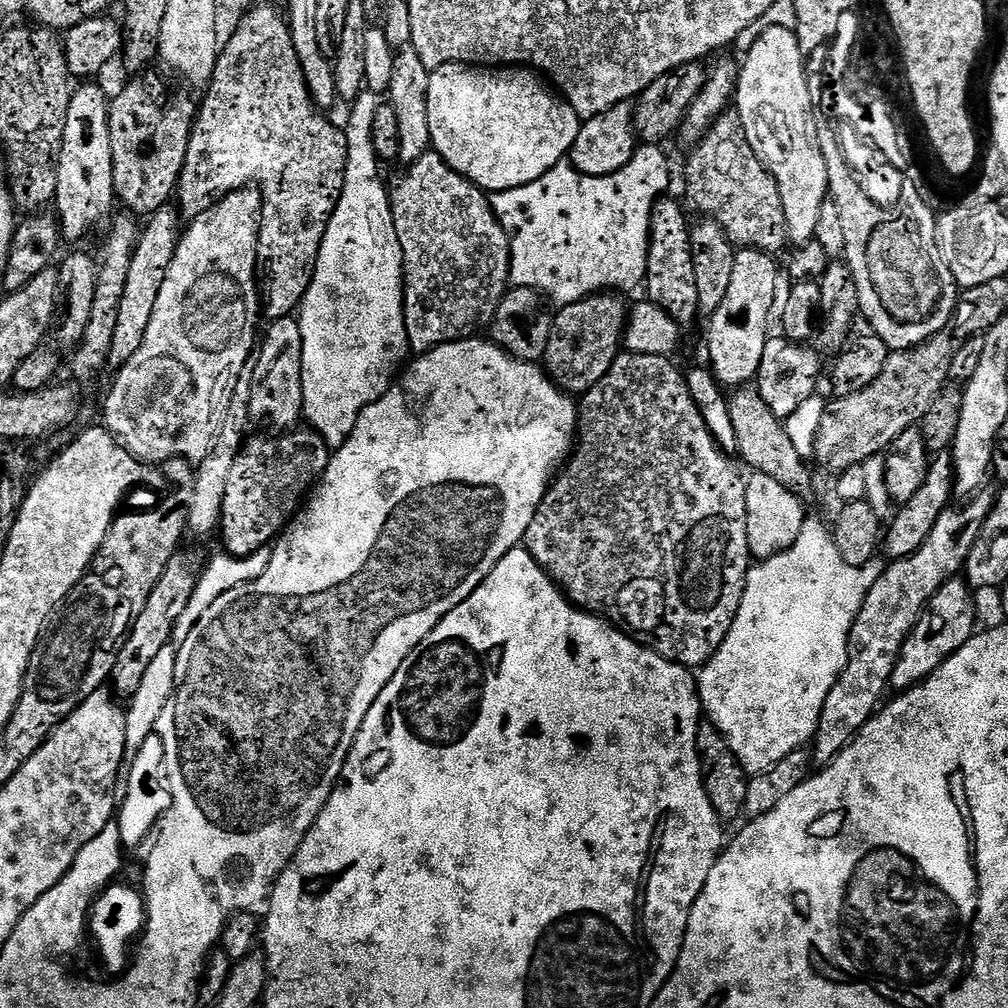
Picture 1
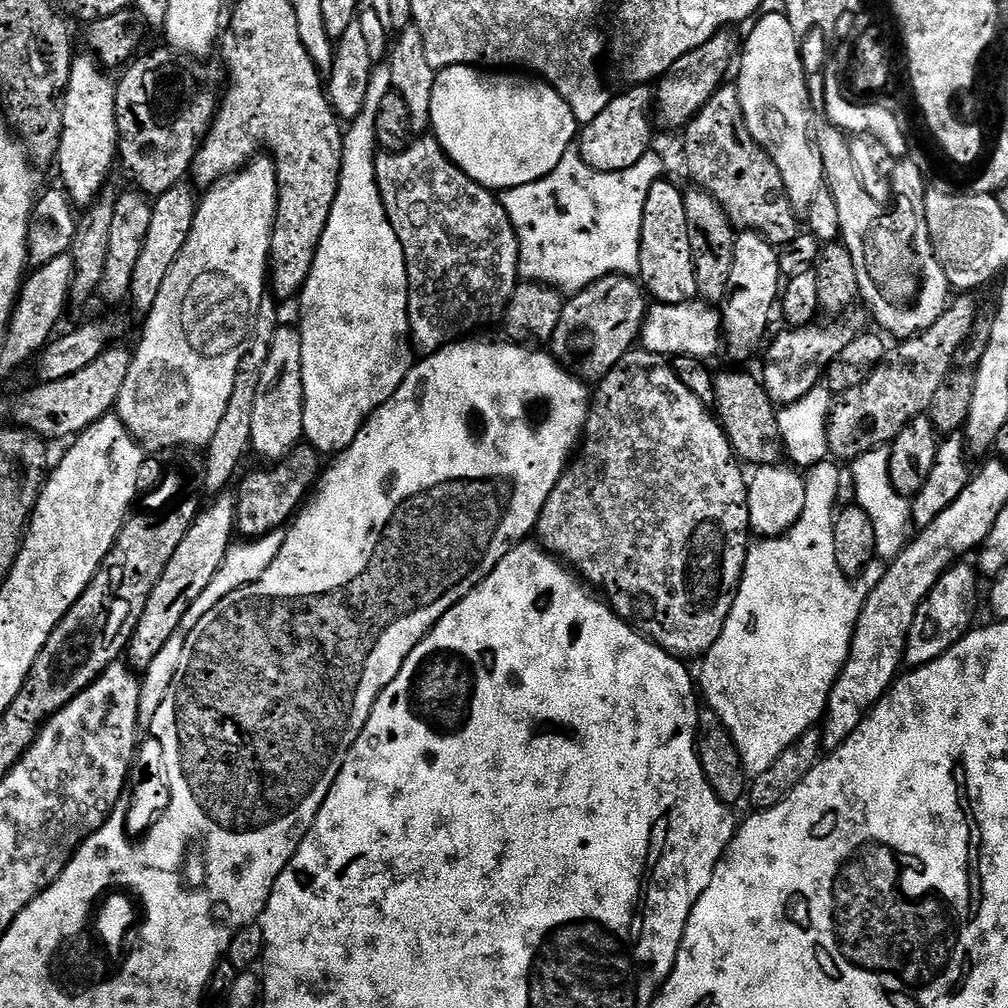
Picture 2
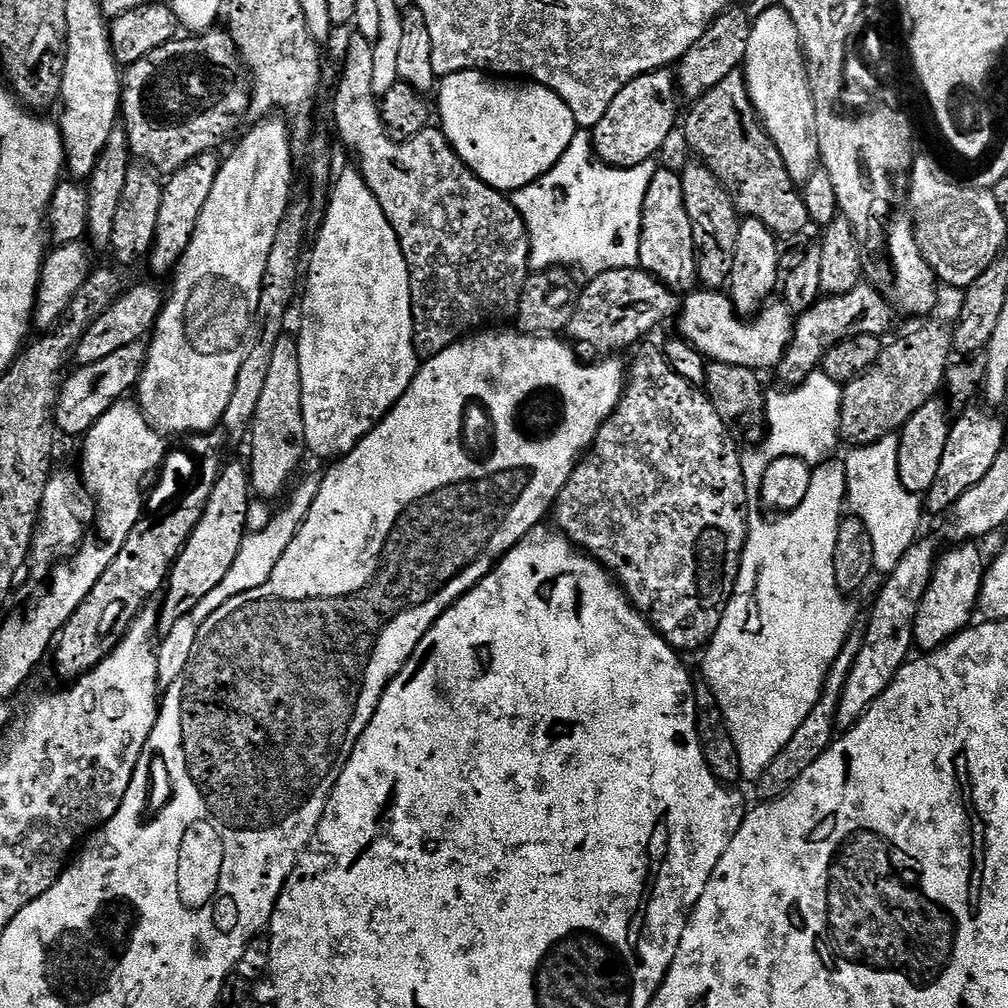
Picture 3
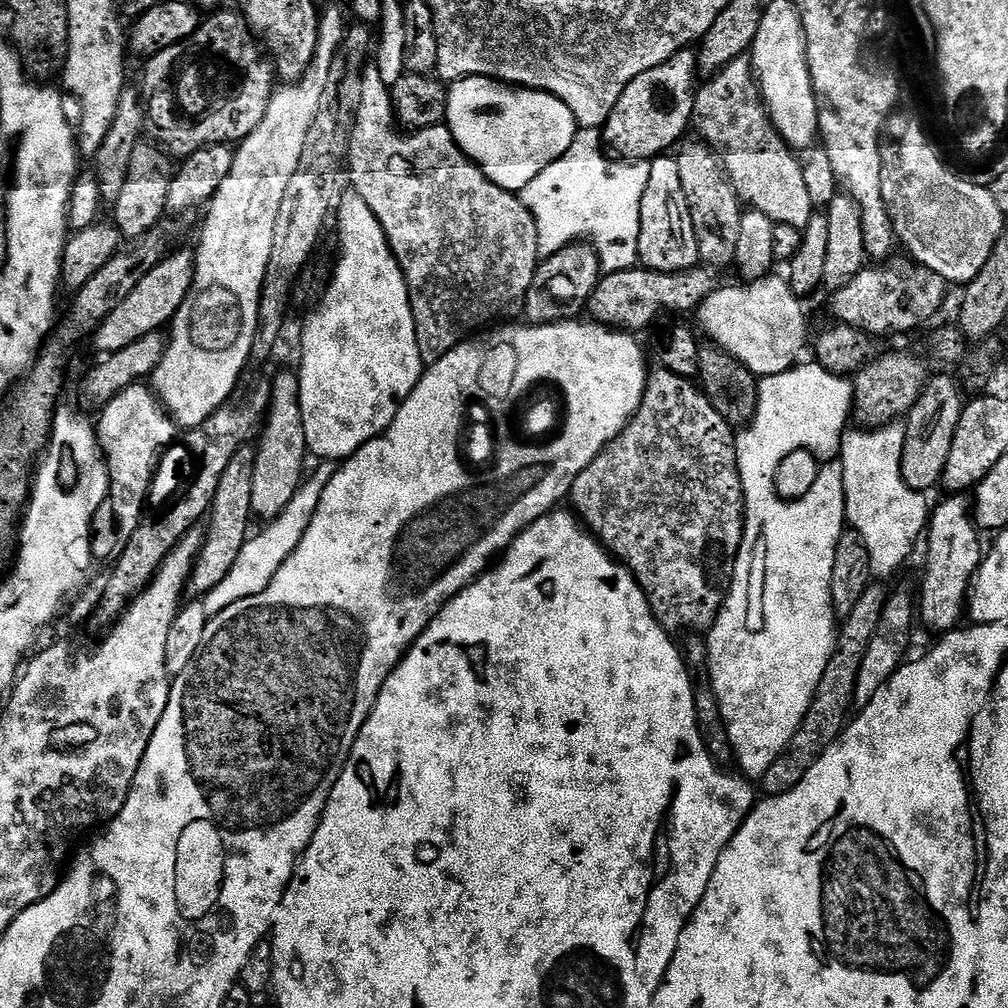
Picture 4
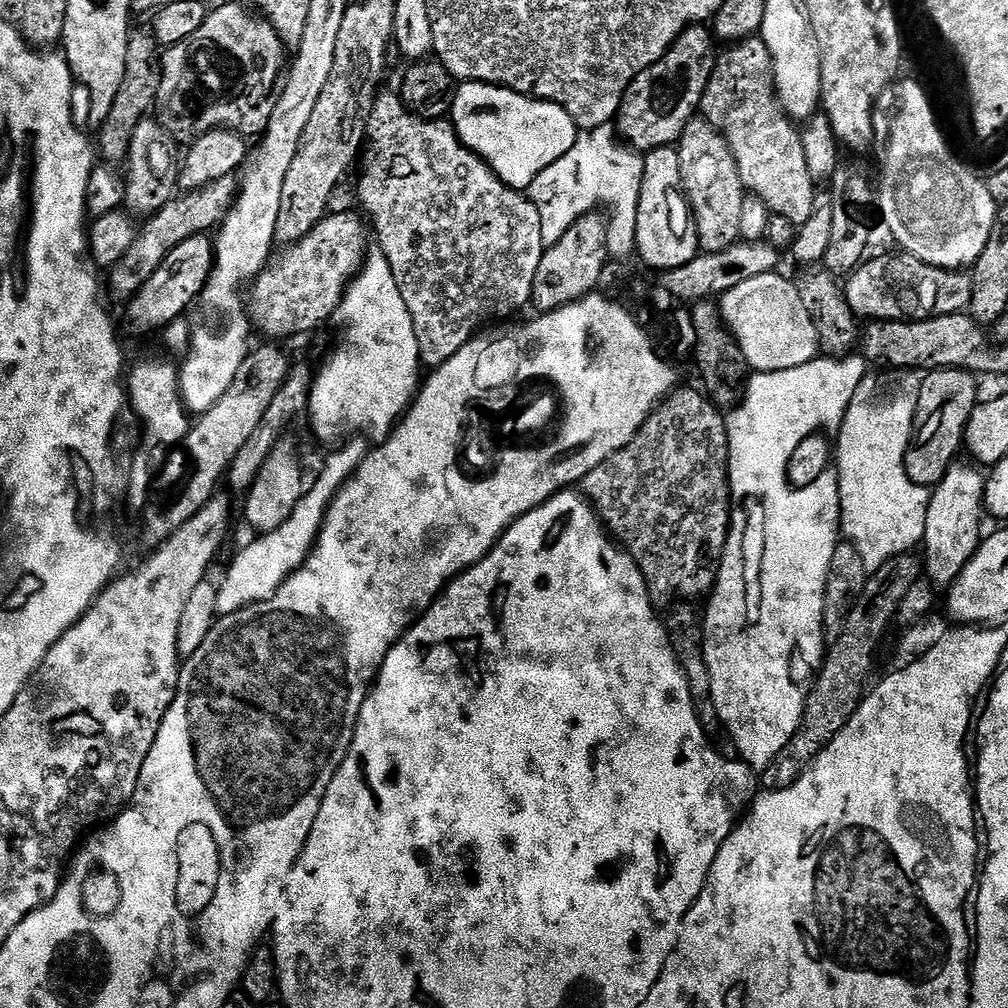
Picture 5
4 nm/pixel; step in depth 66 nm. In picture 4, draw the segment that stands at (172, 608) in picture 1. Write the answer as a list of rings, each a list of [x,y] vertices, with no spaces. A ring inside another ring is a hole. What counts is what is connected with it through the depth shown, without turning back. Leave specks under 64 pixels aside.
[[[242,446],[236,451],[234,458],[230,458],[230,462],[226,465],[222,479],[218,481],[218,490],[214,494],[210,515],[206,520],[204,544],[200,547],[200,552],[196,555],[196,565],[188,576],[186,592],[189,597],[204,598],[226,578],[249,535],[248,520],[253,519],[250,494],[254,486],[256,448],[248,447]]]

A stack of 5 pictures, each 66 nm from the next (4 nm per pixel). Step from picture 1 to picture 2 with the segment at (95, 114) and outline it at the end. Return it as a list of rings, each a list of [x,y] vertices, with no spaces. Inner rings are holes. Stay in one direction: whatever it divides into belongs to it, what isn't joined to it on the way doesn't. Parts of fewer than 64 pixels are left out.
[[[73,55],[70,82],[64,92],[62,138],[55,163],[60,164],[59,183],[76,206],[87,206],[96,201],[109,183],[112,163],[115,165],[118,160],[116,84],[107,75],[111,76],[95,56]]]

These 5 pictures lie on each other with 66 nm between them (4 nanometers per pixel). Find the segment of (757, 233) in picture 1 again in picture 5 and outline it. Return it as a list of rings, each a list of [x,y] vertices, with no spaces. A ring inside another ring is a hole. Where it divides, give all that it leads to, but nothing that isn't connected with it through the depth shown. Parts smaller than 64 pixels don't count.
[[[759,35],[737,40],[719,53],[716,64],[702,94],[699,115],[708,120],[726,138],[738,166],[745,193],[762,198],[771,215],[784,217],[796,227],[804,225],[813,213],[816,185],[806,167],[805,147],[802,146],[801,129],[782,111],[776,100],[776,85],[772,83],[772,59]]]

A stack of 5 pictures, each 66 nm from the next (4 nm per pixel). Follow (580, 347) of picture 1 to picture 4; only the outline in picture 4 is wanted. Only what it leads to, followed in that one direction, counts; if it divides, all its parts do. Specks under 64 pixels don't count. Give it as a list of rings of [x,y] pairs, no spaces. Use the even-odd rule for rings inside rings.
[[[643,266],[610,272],[601,275],[600,281],[596,283],[594,294],[588,299],[587,311],[592,312],[593,321],[616,330],[636,330],[632,328],[644,327],[647,329],[663,312],[695,313],[700,303],[716,291],[718,287],[716,276],[718,276],[717,269],[707,266],[689,268],[686,272],[654,272]]]

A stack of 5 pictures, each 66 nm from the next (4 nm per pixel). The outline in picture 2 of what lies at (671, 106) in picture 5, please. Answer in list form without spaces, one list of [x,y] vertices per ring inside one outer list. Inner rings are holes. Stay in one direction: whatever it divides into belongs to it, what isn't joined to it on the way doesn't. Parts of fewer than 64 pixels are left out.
[[[648,84],[625,87],[612,97],[610,106],[589,124],[583,125],[578,136],[580,157],[596,172],[621,172],[634,166],[653,147],[654,92]]]

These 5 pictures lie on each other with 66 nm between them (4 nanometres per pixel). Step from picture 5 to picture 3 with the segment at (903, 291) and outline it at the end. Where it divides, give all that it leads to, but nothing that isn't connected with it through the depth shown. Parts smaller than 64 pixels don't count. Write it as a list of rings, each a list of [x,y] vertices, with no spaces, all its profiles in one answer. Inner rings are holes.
[[[862,282],[854,290],[841,296],[824,296],[810,310],[799,313],[792,329],[792,341],[779,364],[775,375],[780,375],[781,385],[795,386],[801,384],[810,374],[823,365],[824,355],[833,348],[837,340],[848,340],[852,336],[883,337],[883,332],[892,328],[893,307],[878,289],[868,282]]]

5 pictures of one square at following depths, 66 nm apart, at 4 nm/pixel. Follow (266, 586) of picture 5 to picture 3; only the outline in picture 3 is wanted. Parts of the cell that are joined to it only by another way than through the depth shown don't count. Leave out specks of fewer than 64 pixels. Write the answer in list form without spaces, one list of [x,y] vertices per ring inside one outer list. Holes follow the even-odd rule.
[[[324,472],[310,473],[294,490],[288,504],[280,511],[280,509],[273,515],[272,520],[265,526],[262,531],[247,533],[242,542],[242,547],[238,550],[238,555],[234,560],[230,571],[222,582],[210,593],[202,598],[201,602],[195,606],[190,614],[190,618],[196,625],[199,626],[209,617],[210,614],[219,606],[224,605],[230,598],[237,596],[240,593],[246,593],[250,589],[257,589],[266,582],[269,575],[273,573],[274,566],[278,564],[279,558],[285,552],[286,547],[296,536],[297,530],[300,528],[302,522],[309,513],[309,508],[314,502],[314,498],[320,489],[320,482],[324,480]]]

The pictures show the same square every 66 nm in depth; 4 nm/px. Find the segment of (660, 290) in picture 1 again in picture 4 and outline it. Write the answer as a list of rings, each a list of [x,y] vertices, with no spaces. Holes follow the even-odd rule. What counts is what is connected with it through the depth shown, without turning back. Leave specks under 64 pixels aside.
[[[675,155],[657,156],[650,163],[650,182],[646,182],[646,194],[642,194],[638,254],[639,263],[654,272],[686,272],[700,264],[698,238],[686,206],[686,194],[682,194]]]

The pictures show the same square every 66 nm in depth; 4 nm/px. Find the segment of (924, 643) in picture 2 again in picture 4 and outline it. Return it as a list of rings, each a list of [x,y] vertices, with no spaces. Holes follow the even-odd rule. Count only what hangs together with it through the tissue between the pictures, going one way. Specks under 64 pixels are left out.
[[[948,494],[943,498],[945,500],[937,508],[935,505],[930,512],[926,529],[928,553],[924,556],[924,577],[920,580],[920,600],[918,596],[919,623],[921,620],[926,627],[933,628],[936,634],[943,634],[961,627],[963,620],[960,619],[965,619],[966,616],[966,605],[968,593],[972,590],[972,580],[975,578],[976,571],[980,568],[980,564],[984,561],[986,555],[985,545],[980,545],[981,533],[977,529],[969,497],[964,494]]]

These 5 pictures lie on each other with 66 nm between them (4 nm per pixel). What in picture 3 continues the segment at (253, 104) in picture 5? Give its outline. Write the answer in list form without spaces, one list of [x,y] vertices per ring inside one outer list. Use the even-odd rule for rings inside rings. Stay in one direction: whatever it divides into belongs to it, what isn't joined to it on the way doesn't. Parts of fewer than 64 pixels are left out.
[[[211,28],[203,33],[185,36],[186,38],[184,39],[181,37],[171,40],[166,46],[158,46],[158,50],[146,54],[146,58],[127,65],[126,71],[123,73],[122,91],[120,93],[120,116],[122,117],[124,133],[128,135],[128,145],[132,148],[132,155],[137,161],[151,166],[157,173],[171,174],[177,172],[179,168],[186,166],[186,162],[192,161],[198,154],[219,149],[218,146],[222,145],[226,138],[235,132],[244,116],[247,117],[249,113],[251,107],[251,76],[248,75],[247,68],[240,60],[240,55],[237,53],[237,47],[234,46],[232,36],[225,29],[218,29]]]

